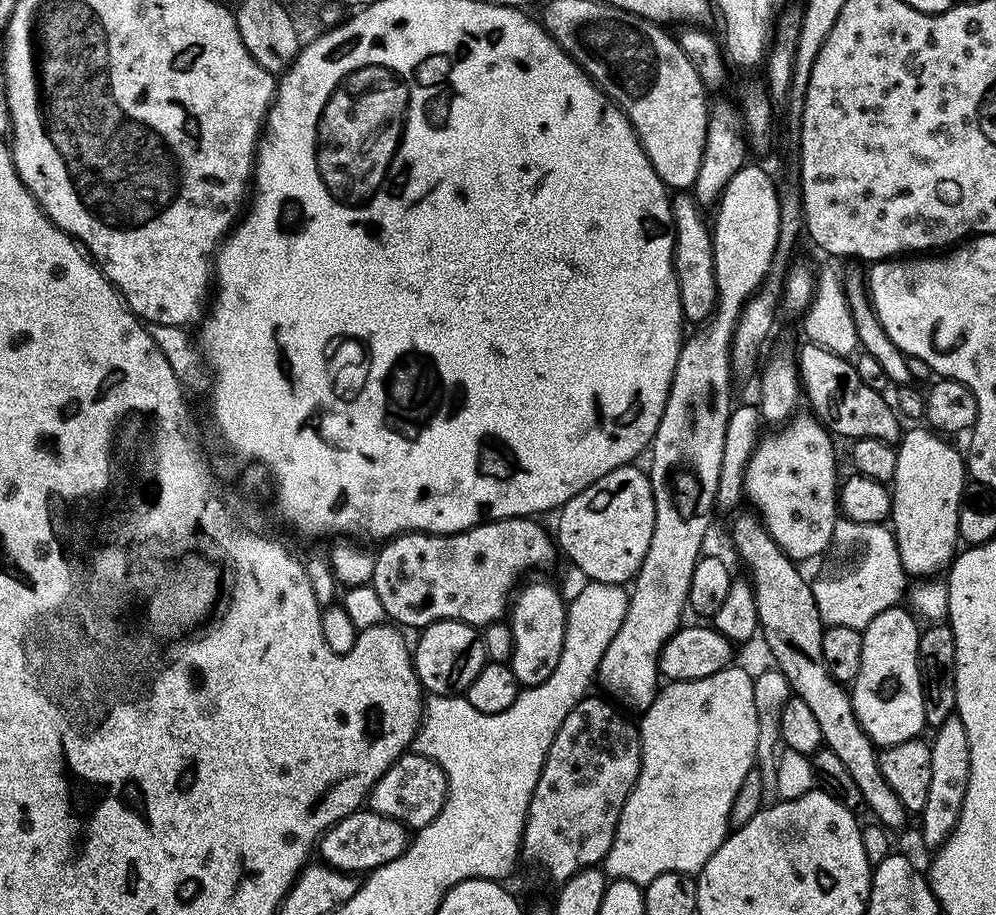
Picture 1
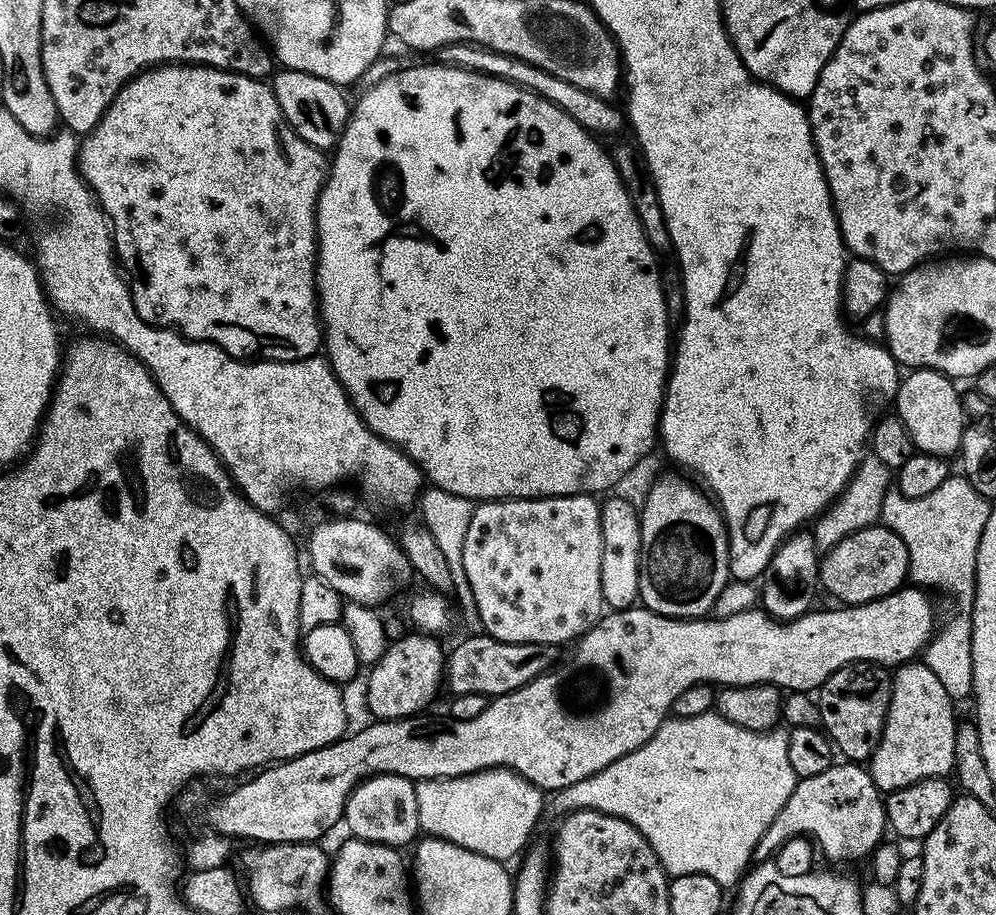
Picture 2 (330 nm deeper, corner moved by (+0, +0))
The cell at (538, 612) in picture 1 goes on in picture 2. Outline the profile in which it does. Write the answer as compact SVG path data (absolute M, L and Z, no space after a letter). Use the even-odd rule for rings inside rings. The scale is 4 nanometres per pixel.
M592 494L542 496L538 500L486 500L475 505L462 561L473 590L474 606L487 635L502 642L567 645L591 630L605 615L600 506L601 501Z

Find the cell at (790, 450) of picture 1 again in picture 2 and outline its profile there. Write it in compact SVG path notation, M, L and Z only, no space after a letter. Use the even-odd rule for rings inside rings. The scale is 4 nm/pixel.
M883 526L863 528L838 542L823 553L820 561L820 584L844 606L865 604L889 596L905 587L908 580L910 554L906 542Z

